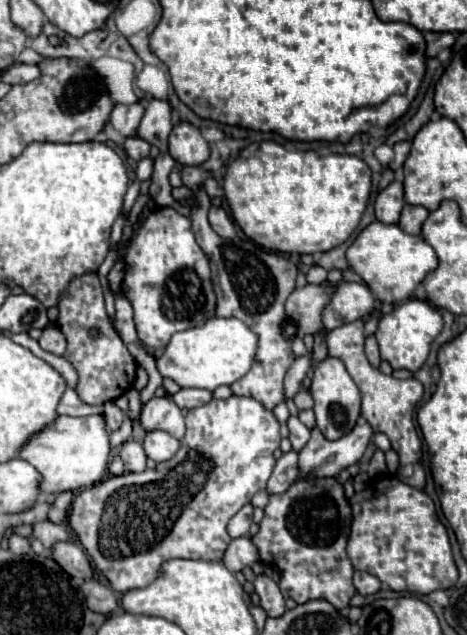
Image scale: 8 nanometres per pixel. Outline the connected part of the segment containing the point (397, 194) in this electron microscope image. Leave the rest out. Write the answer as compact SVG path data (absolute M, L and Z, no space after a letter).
M394 180L378 194L374 202L376 220L384 224L398 224L402 206L404 206L404 186L402 180Z

